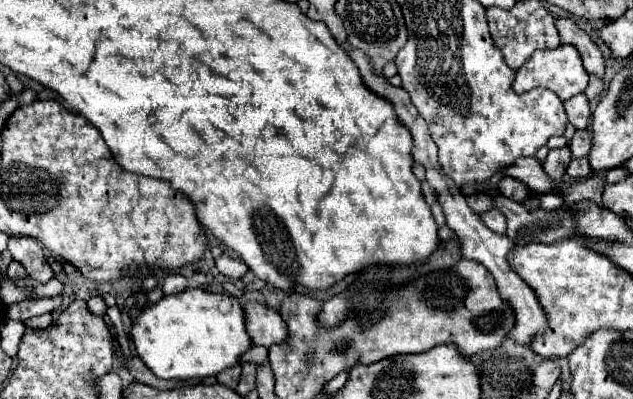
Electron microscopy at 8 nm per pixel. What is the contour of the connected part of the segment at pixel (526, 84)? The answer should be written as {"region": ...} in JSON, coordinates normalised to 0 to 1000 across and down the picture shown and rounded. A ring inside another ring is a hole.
{"region":[[[885,110],[882,120],[866,120],[866,125],[847,125],[834,155],[828,155],[828,165],[821,165],[821,175],[815,180],[815,201],[809,211],[809,221],[825,236],[834,231],[840,221],[863,221],[872,226],[875,236],[882,236],[888,251],[897,251],[910,236],[919,236],[929,216],[929,180],[919,165],[919,140],[907,115],[897,110]]]}

